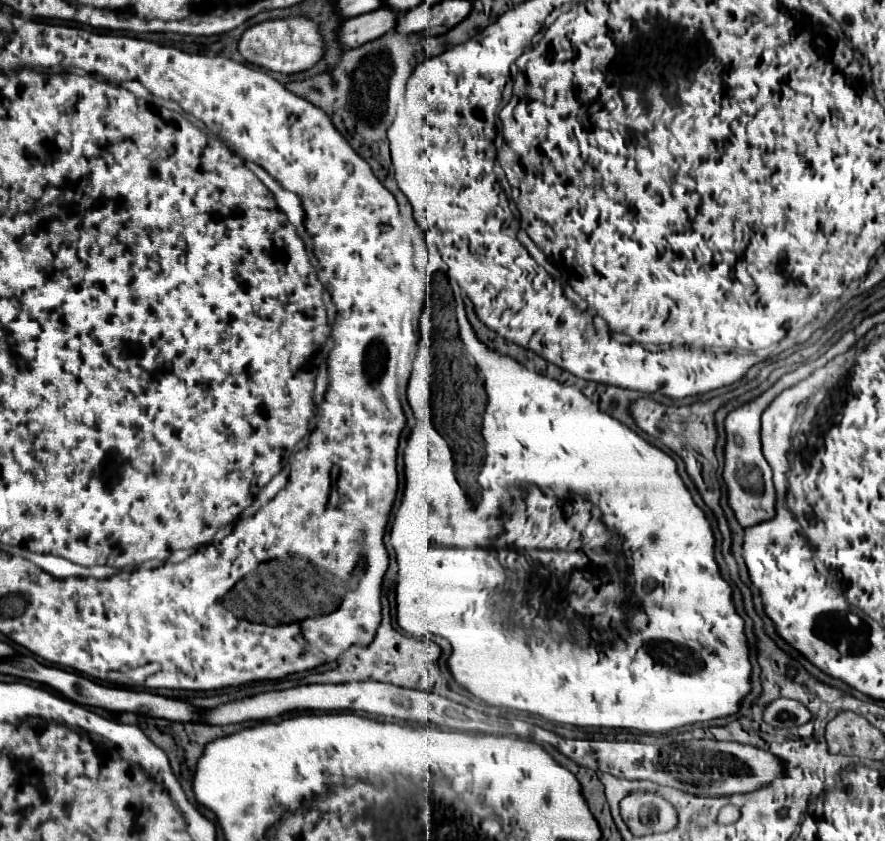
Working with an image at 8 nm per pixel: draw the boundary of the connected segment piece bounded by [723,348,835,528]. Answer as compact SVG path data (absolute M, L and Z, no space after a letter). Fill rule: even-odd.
M835 348L829 350L827 354L823 354L819 360L803 364L801 368L797 368L795 372L785 374L781 380L777 380L767 392L763 392L757 400L733 410L727 420L725 420L725 432L727 432L727 446L725 446L725 470L723 470L723 478L727 482L727 490L729 490L729 506L733 508L739 524L743 528L751 528L757 526L765 520L771 520L775 516L775 502L777 502L777 492L773 486L773 470L769 466L769 462L765 460L763 452L761 452L761 440L759 440L759 418L765 412L765 408L771 404L771 400L795 386L797 382L805 380L807 376L813 374L813 370L825 366L831 358L835 358Z

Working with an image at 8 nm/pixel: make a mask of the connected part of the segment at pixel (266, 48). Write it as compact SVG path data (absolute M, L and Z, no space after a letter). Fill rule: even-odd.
M291 16L291 18L275 18L265 20L247 28L239 40L241 56L259 68L281 72L281 74L297 74L311 70L325 54L325 42L321 36L321 28L315 20L305 16Z

